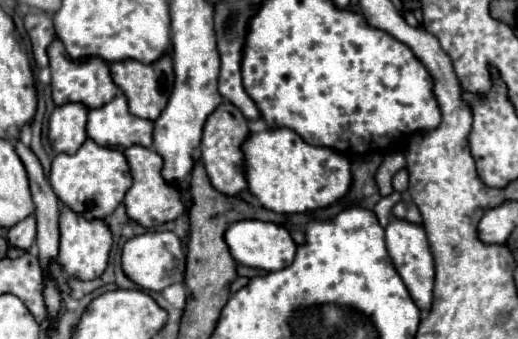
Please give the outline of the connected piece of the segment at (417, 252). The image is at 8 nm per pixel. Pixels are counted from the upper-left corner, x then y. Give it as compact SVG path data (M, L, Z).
M393 218L389 220L389 224L385 226L385 246L387 252L399 272L399 276L403 278L411 298L415 300L415 304L421 310L429 310L431 306L431 298L433 298L433 278L435 278L435 268L433 268L433 256L427 244L427 236L421 224L413 224L401 218Z

